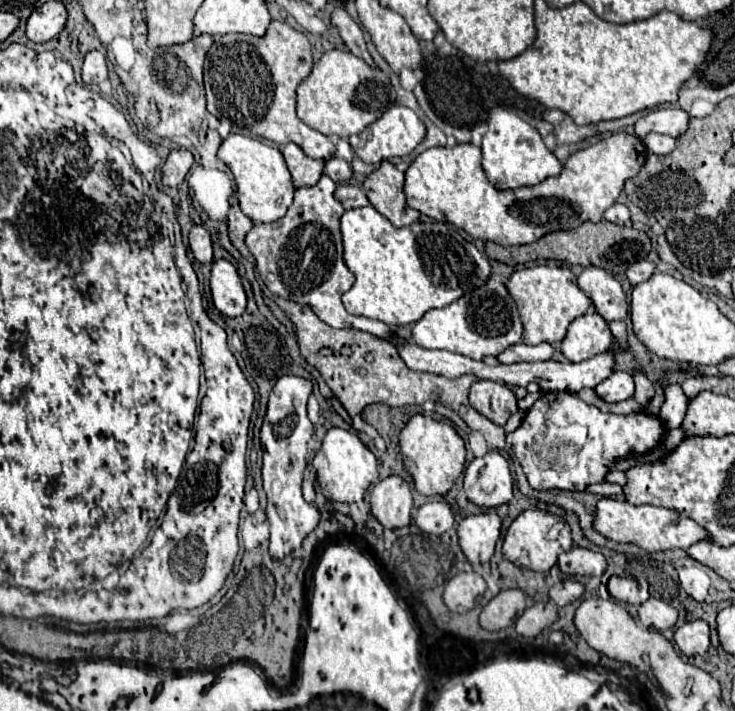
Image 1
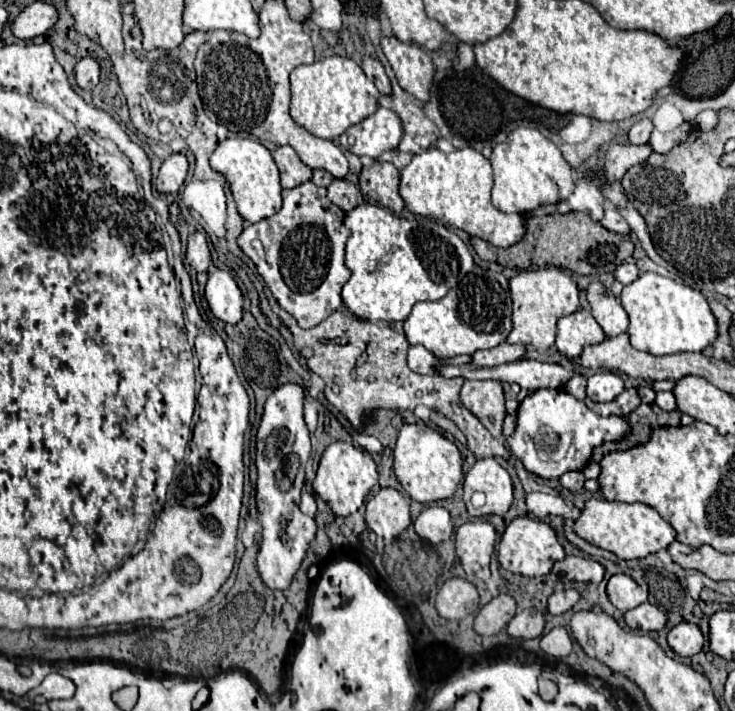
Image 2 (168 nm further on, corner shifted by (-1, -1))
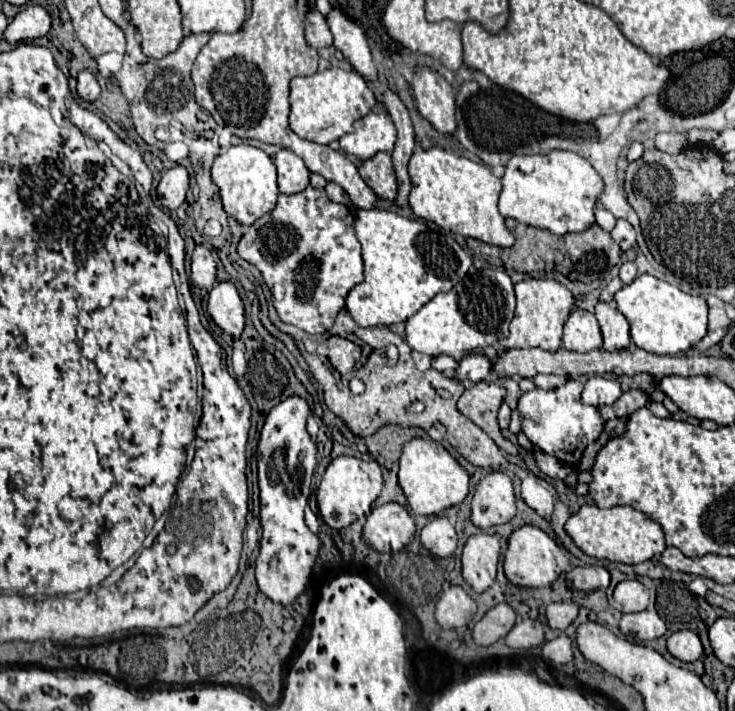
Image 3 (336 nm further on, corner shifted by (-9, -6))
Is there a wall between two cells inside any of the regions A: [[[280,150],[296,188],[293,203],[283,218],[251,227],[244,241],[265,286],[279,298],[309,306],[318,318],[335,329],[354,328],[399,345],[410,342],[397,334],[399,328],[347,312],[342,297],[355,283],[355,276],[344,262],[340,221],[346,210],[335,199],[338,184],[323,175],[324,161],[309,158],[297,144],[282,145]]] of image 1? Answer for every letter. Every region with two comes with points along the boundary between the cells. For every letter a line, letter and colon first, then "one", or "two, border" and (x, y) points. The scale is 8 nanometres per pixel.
A: two, border (322, 174), (313, 185), (296, 188)

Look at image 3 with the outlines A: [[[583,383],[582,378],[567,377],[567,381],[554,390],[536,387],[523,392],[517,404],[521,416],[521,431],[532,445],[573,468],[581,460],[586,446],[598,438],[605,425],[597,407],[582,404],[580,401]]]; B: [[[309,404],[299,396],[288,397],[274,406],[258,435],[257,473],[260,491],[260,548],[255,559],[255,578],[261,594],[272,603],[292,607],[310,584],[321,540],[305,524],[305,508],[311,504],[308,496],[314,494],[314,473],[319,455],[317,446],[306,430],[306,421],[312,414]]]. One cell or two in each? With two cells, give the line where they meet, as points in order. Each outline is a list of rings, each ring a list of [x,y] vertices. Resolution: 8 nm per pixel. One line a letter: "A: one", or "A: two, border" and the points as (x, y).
A: one
B: one

